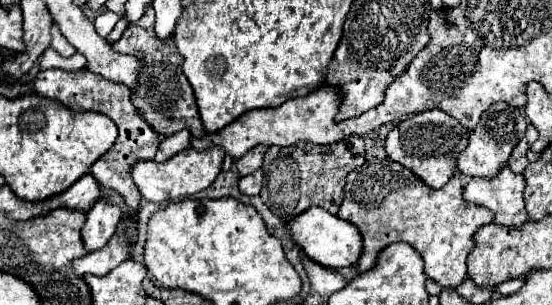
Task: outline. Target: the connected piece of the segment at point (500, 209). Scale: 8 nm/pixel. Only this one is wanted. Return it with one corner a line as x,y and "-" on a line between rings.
508,166
502,168
496,180
472,178
464,188
464,198
492,210
496,224
518,228
528,222
524,208
524,176
510,172

